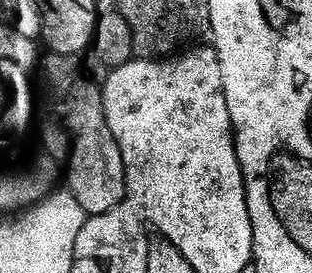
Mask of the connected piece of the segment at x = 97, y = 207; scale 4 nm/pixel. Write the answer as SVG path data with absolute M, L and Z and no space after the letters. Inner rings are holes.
M51 56L47 62L47 111L43 114L43 142L63 165L71 195L81 204L84 215L109 212L124 201L127 185L123 179L123 161L109 132L103 111L103 96L94 79L71 56Z

